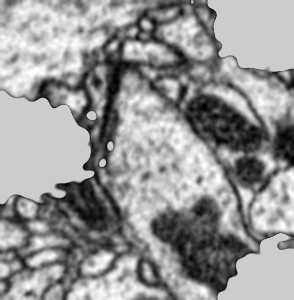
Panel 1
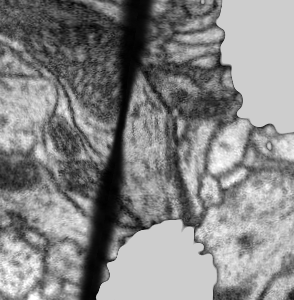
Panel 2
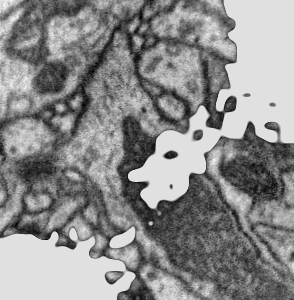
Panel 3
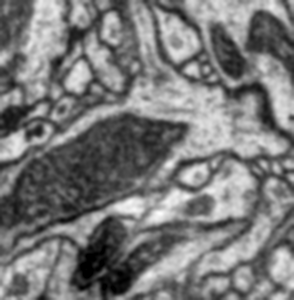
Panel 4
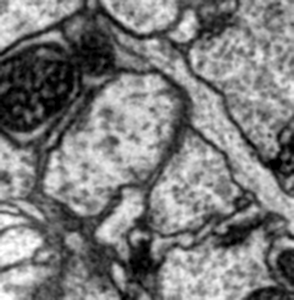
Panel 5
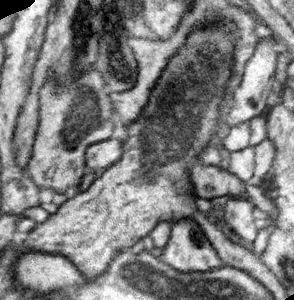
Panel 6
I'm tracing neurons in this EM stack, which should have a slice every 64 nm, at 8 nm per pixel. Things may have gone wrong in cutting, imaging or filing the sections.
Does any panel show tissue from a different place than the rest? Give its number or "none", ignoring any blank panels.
5

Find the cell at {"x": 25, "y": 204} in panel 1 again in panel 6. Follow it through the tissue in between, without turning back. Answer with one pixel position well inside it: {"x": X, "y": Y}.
{"x": 239, "y": 213}

